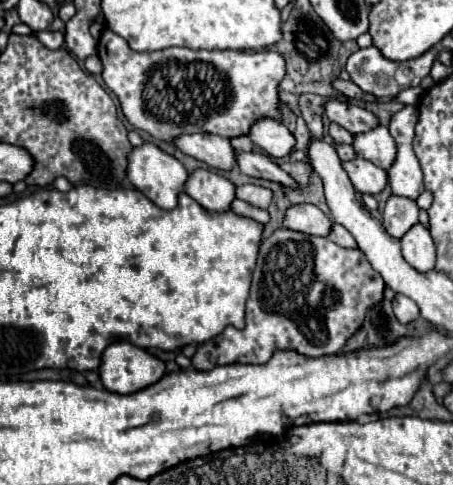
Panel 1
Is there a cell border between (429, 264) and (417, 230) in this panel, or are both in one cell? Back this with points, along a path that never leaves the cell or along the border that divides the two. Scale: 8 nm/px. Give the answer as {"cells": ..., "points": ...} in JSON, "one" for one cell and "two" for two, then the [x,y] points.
{"cells":"one","points":[[419,247]]}

